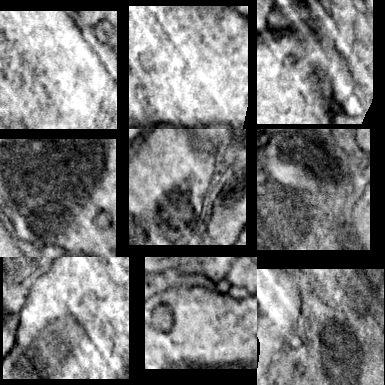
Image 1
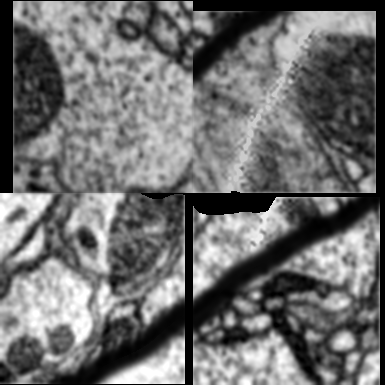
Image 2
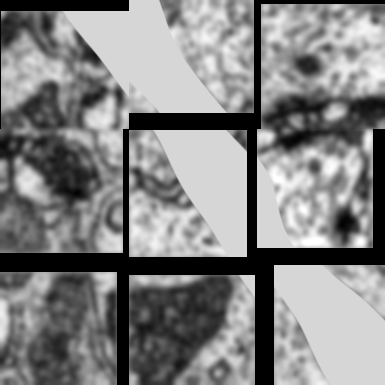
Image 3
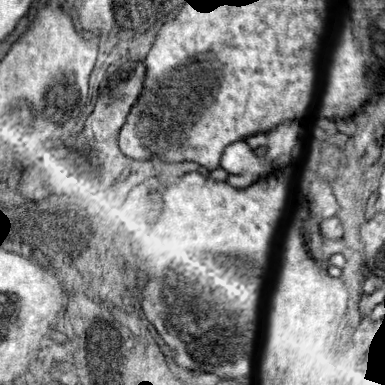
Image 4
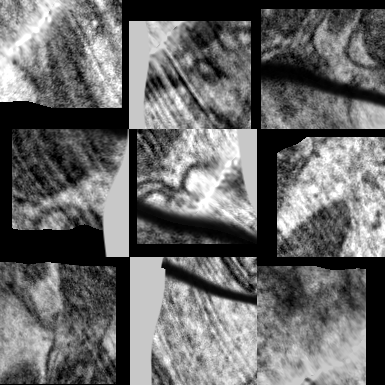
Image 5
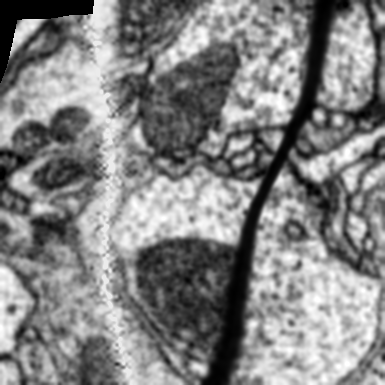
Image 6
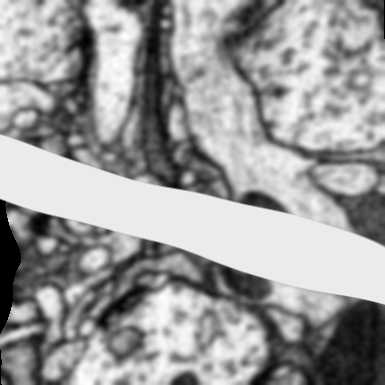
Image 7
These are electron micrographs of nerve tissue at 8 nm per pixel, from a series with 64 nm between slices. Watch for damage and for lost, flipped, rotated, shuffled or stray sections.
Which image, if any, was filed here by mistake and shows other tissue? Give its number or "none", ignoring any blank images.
7

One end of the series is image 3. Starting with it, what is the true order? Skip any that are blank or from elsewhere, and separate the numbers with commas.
3, 1, 4, 5, 6, 2

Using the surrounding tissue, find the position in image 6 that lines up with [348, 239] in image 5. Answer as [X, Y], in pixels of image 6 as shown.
[236, 78]

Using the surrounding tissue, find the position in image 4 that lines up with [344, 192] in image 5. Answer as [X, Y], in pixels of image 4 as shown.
[220, 39]

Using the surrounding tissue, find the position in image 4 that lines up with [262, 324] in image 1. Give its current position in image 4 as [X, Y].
[29, 320]

